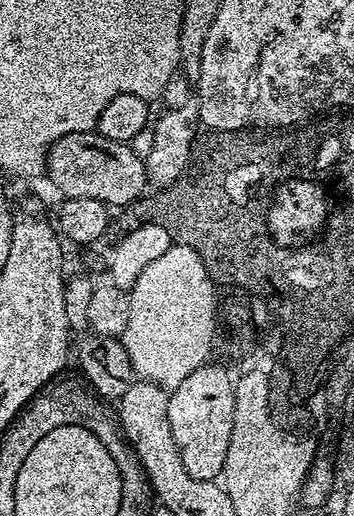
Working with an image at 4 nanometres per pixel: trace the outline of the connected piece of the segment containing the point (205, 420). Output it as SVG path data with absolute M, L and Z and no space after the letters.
M210 361L195 369L195 373L187 373L183 381L169 391L167 421L171 421L171 437L193 479L213 481L225 470L227 445L231 445L235 417L234 386L234 376L229 376L228 369Z

